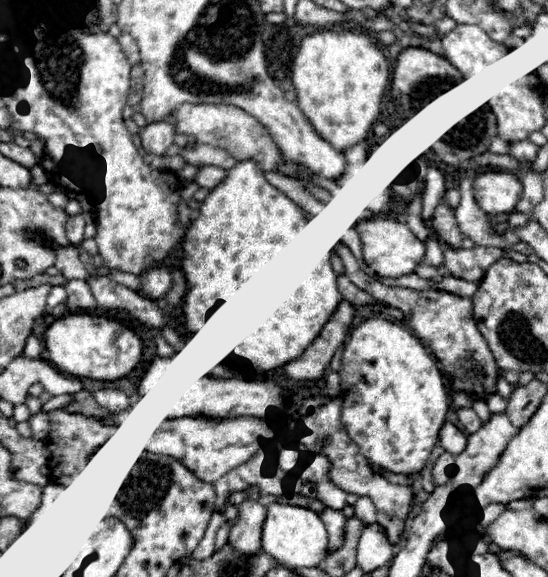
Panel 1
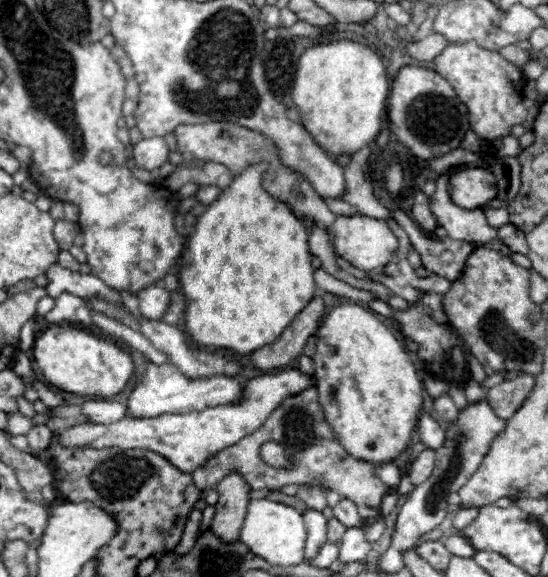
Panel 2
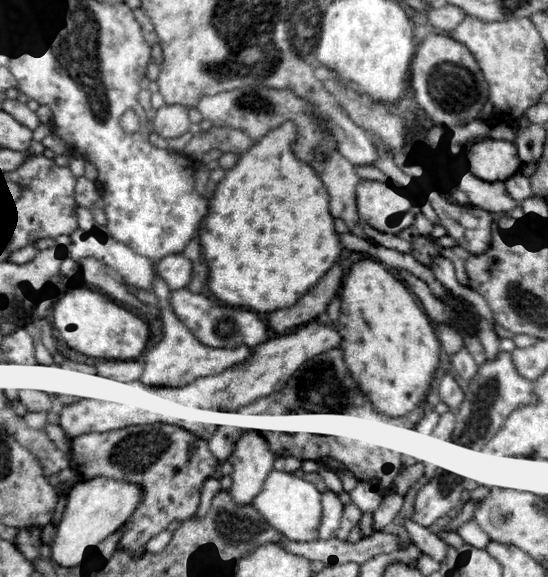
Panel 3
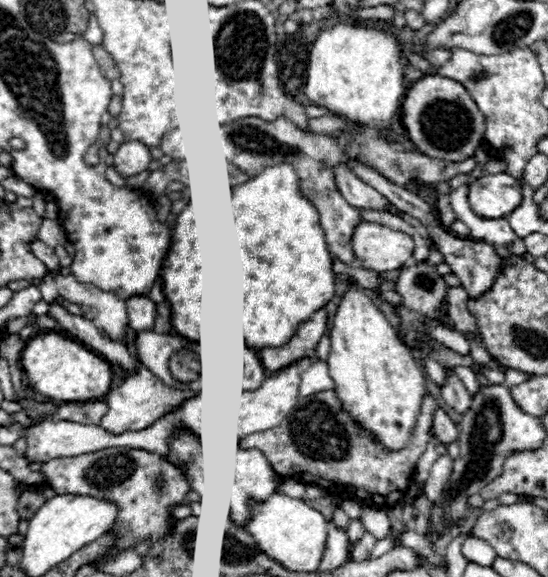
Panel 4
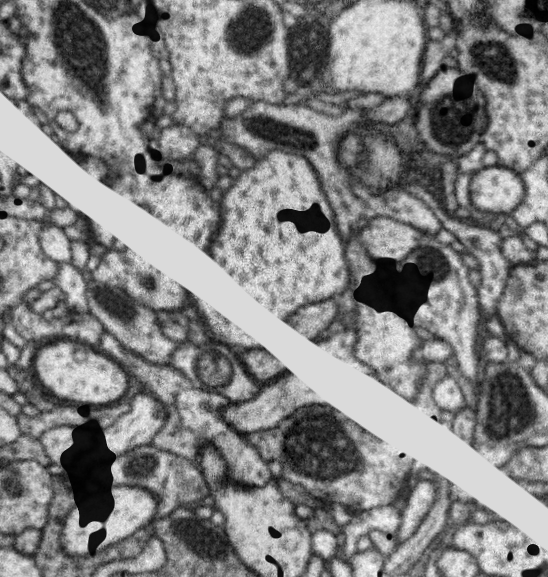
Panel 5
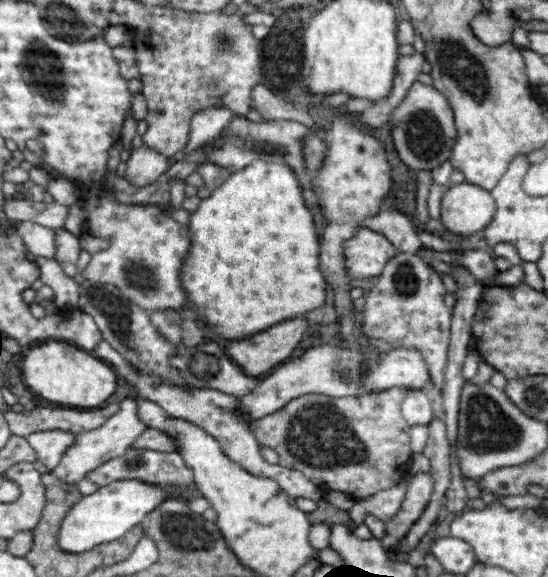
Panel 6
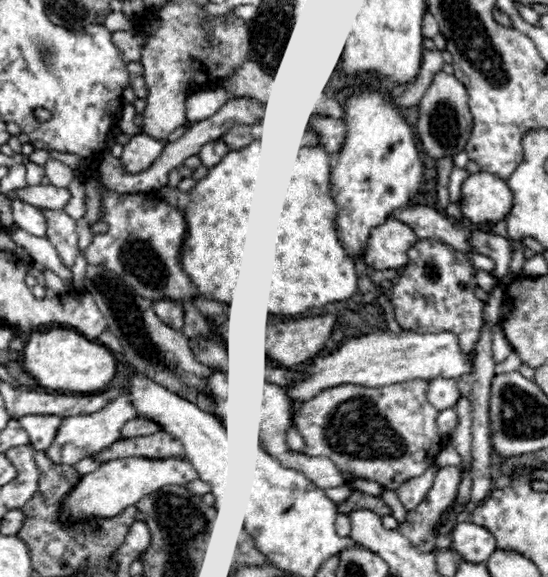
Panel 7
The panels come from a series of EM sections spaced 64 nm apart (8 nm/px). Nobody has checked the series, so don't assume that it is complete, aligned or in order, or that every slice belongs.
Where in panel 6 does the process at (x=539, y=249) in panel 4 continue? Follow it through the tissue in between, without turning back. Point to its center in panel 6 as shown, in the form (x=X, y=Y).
(x=507, y=252)

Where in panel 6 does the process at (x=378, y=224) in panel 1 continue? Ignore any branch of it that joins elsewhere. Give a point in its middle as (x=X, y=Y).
(x=366, y=254)

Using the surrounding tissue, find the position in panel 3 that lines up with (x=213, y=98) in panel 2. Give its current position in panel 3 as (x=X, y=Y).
(x=235, y=64)

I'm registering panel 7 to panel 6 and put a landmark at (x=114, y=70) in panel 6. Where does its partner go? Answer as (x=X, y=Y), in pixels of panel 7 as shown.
(x=113, y=53)

